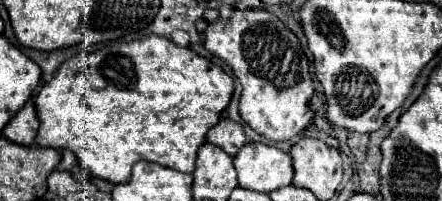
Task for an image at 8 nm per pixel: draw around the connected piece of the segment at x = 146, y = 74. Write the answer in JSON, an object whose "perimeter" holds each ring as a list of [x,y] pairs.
{"perimeter":[[[149,35],[145,39],[137,39],[137,41],[129,41],[129,43],[121,43],[121,45],[107,45],[99,51],[93,53],[85,53],[85,55],[75,55],[73,59],[65,61],[59,71],[53,75],[51,81],[47,81],[39,95],[35,97],[35,109],[37,109],[37,117],[41,121],[41,127],[37,131],[37,143],[41,147],[55,147],[55,149],[69,149],[73,151],[77,158],[78,164],[88,170],[93,177],[99,177],[103,181],[109,183],[123,183],[129,181],[131,177],[131,169],[137,161],[149,161],[149,163],[159,163],[163,167],[175,169],[175,171],[183,171],[183,173],[193,173],[195,171],[195,157],[197,157],[197,149],[205,143],[205,135],[211,127],[215,127],[221,119],[221,113],[225,111],[225,107],[229,105],[231,97],[233,97],[233,89],[235,83],[233,79],[215,63],[211,63],[209,59],[197,55],[193,49],[189,47],[179,47],[175,45],[171,39],[165,37],[157,37],[157,35]]]}

